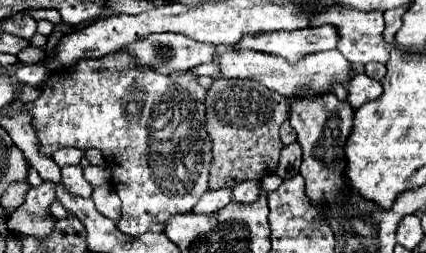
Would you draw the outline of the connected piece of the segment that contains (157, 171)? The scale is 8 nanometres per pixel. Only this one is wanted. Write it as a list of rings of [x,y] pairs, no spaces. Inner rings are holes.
[[[115,53],[111,57],[101,57],[101,59],[87,59],[87,61],[81,61],[79,65],[71,67],[71,69],[63,69],[63,71],[57,71],[57,73],[51,73],[47,81],[43,81],[43,85],[39,87],[41,95],[37,101],[29,103],[29,113],[31,113],[31,127],[35,129],[37,133],[37,139],[39,139],[39,153],[43,155],[53,155],[57,149],[63,149],[63,147],[79,147],[83,151],[87,149],[101,149],[107,165],[111,167],[113,171],[113,189],[115,193],[119,195],[119,199],[123,201],[123,217],[121,221],[117,223],[117,227],[131,235],[131,237],[139,237],[147,231],[155,231],[155,233],[161,233],[163,231],[163,225],[167,221],[167,217],[171,217],[173,213],[187,213],[191,211],[199,197],[209,189],[207,187],[207,179],[209,179],[209,163],[211,163],[211,139],[207,137],[207,131],[205,131],[205,89],[197,83],[197,77],[193,73],[189,73],[189,85],[183,87],[179,83],[179,77],[181,75],[159,75],[159,73],[153,73],[151,69],[143,69],[143,67],[129,67],[131,65],[131,59],[127,55],[121,55],[121,53]]]

